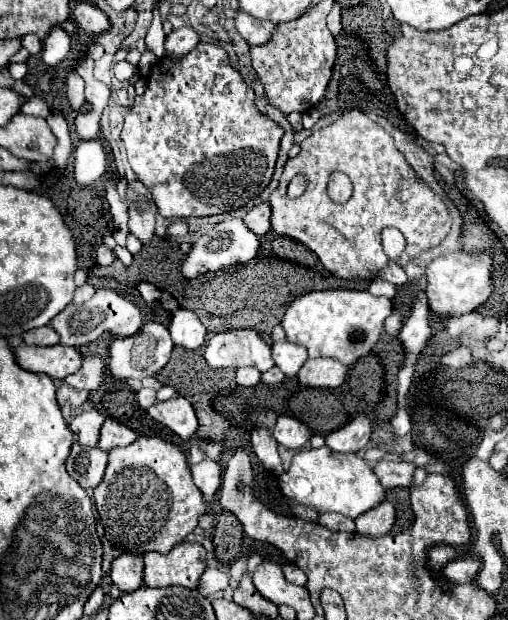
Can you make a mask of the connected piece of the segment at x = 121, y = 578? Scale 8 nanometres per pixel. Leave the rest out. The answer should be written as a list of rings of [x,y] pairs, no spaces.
[[[121,553],[111,563],[111,581],[117,585],[123,593],[131,593],[143,585],[143,559],[139,555]]]

